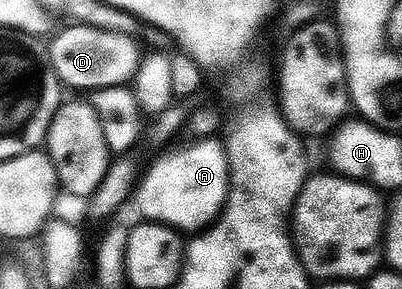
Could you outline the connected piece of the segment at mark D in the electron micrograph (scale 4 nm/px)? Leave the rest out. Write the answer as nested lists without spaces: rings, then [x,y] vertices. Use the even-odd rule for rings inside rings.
[[[71,25],[67,31],[52,36],[53,44],[47,54],[48,66],[57,74],[57,80],[73,91],[92,93],[124,87],[132,84],[141,68],[143,52],[134,36],[120,35],[119,32],[107,32],[99,28]]]

